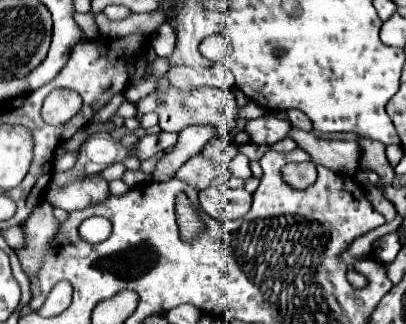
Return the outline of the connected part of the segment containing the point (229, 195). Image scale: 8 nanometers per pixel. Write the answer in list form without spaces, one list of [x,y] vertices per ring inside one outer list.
[[[224,183],[206,187],[198,193],[200,207],[214,219],[234,221],[242,219],[252,205],[252,195],[246,189],[228,189]]]

